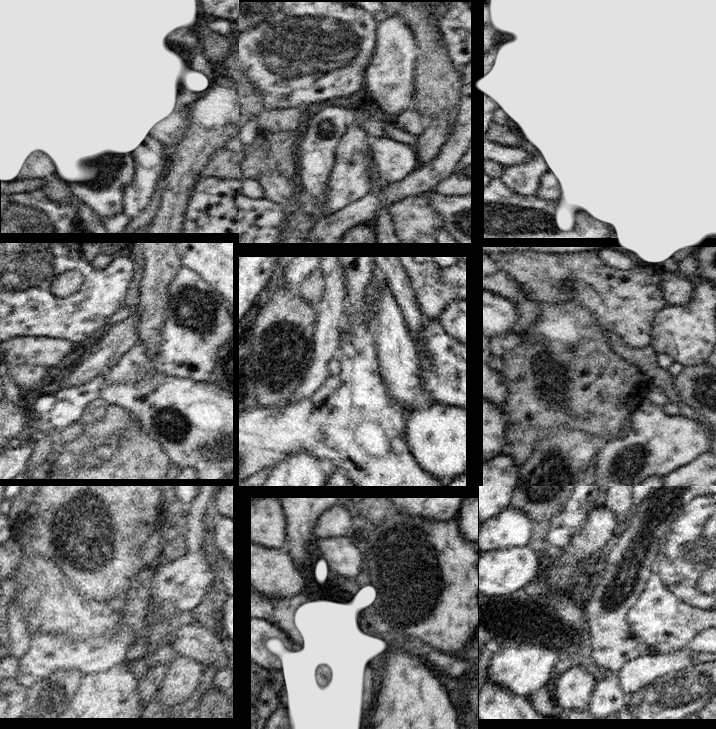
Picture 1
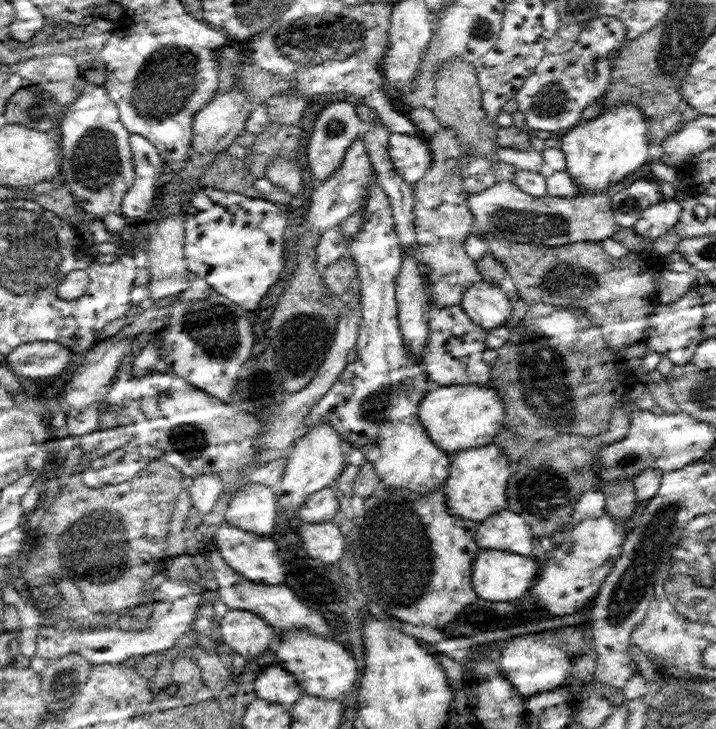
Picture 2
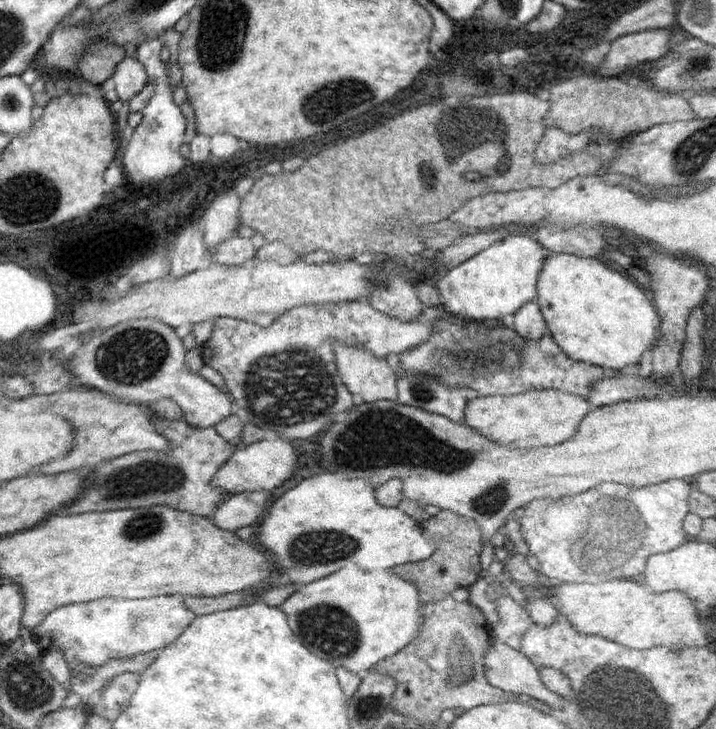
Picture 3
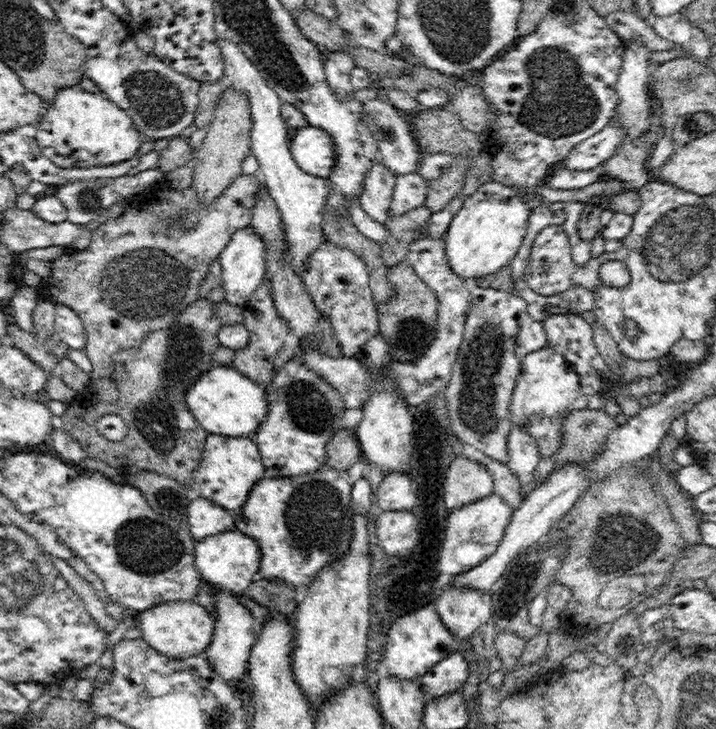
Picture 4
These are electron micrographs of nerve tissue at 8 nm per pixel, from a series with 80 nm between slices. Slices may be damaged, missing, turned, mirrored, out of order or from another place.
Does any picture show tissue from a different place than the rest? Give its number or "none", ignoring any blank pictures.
3

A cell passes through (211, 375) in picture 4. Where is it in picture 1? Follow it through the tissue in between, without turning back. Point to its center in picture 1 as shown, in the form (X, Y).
(447, 441)

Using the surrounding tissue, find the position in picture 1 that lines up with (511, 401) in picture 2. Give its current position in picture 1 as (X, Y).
(521, 405)

